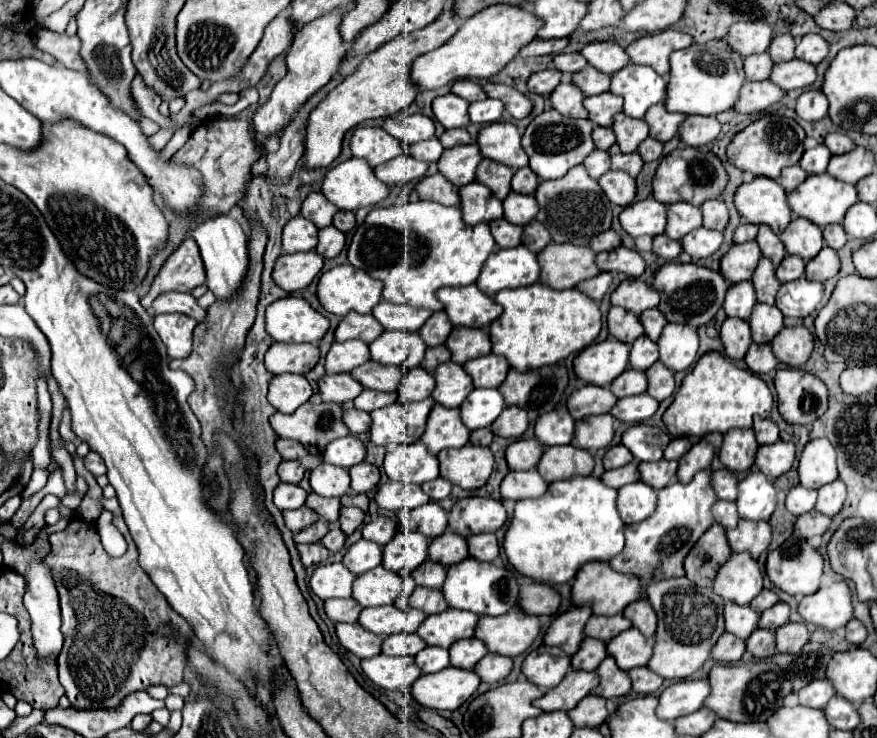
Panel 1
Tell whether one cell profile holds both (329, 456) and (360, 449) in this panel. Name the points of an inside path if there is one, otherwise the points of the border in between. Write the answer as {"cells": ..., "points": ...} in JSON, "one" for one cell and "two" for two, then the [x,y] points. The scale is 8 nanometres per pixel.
{"cells":"one","points":[[344,453]]}

